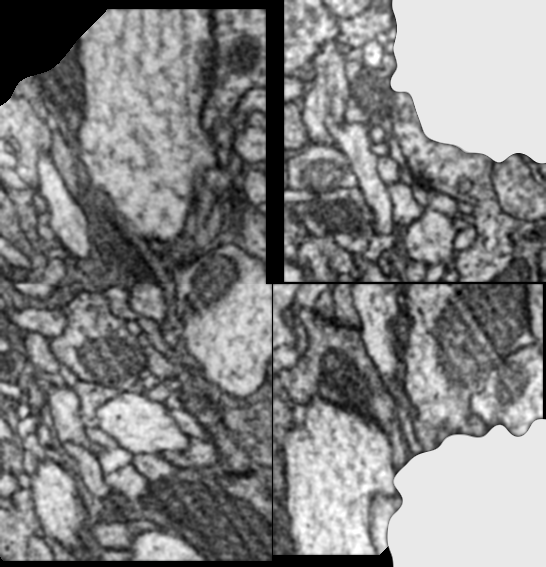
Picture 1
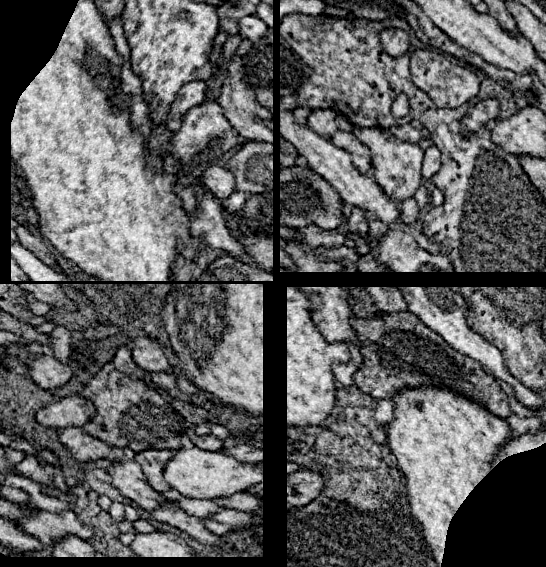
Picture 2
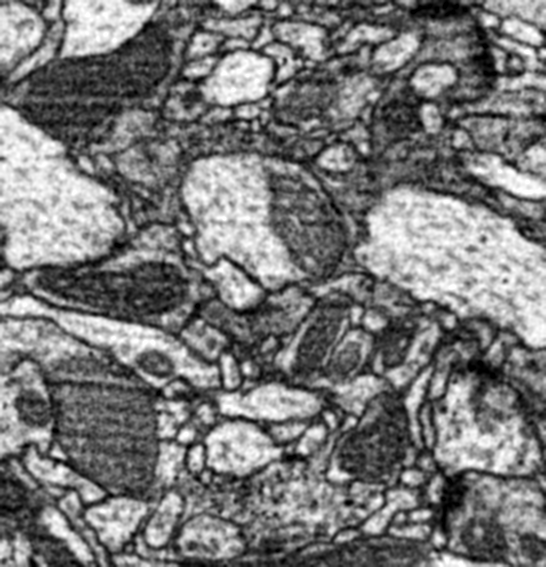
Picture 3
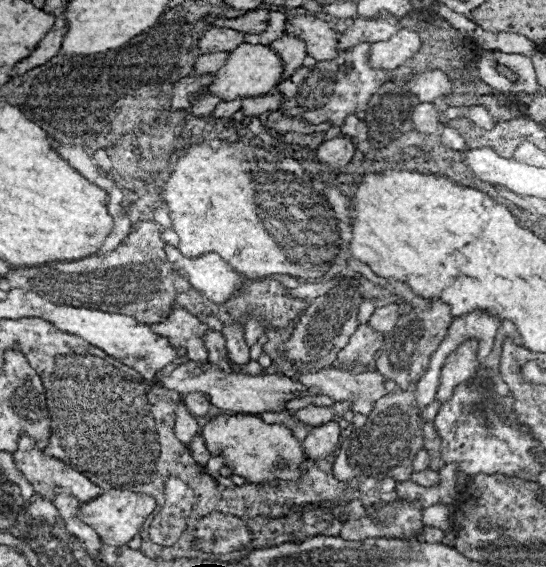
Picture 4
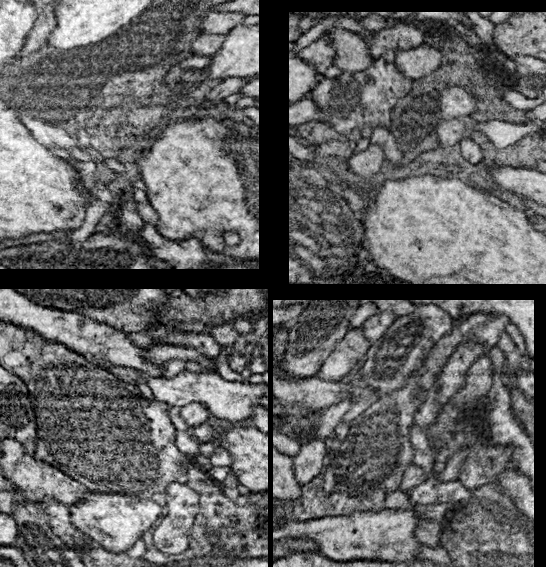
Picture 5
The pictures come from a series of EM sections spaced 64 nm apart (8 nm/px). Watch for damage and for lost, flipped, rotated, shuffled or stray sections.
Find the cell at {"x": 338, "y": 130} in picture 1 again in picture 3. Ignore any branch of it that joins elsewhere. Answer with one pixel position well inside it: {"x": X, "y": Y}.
{"x": 272, "y": 402}

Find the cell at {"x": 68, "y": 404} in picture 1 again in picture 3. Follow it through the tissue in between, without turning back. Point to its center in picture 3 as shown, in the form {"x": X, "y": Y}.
{"x": 310, "y": 40}

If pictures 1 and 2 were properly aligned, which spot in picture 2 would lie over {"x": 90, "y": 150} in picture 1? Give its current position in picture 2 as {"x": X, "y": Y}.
{"x": 60, "y": 231}

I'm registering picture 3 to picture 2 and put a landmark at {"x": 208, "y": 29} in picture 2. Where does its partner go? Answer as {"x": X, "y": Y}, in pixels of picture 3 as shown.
{"x": 446, "y": 453}

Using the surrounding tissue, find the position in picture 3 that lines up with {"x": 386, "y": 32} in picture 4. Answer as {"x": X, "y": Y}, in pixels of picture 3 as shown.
{"x": 396, "y": 29}

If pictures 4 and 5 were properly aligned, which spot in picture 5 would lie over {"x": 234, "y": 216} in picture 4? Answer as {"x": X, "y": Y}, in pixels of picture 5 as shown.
{"x": 223, "y": 205}

